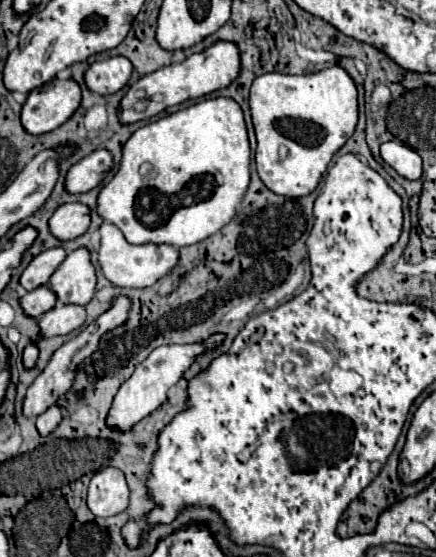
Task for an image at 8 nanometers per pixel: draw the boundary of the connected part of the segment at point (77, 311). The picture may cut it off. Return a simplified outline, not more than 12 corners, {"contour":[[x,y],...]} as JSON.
{"contour":[[58,305],[38,319],[40,337],[68,335],[84,325],[80,305]]}

